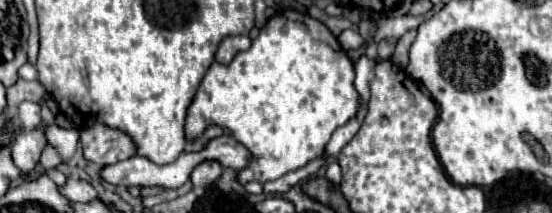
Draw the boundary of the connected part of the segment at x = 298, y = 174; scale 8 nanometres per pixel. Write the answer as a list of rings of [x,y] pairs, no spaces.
[[[320,156],[320,158],[316,158],[314,162],[310,162],[308,166],[296,170],[296,172],[288,172],[288,174],[284,174],[284,176],[278,178],[278,180],[266,182],[266,184],[264,184],[264,194],[284,194],[284,192],[288,192],[292,186],[296,186],[298,182],[302,182],[302,180],[306,180],[310,174],[314,174],[314,172],[322,166],[324,160],[326,160],[326,156]]]

